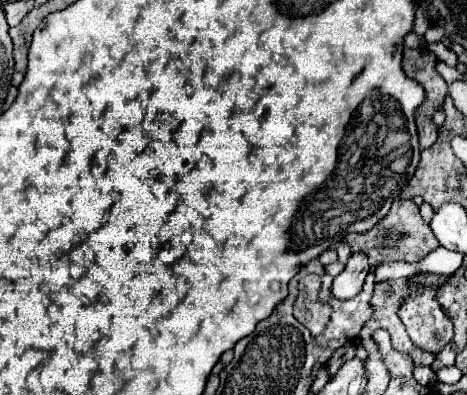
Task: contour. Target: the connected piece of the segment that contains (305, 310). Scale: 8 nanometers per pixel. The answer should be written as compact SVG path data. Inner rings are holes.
M308 275L300 280L300 295L294 303L294 317L310 329L312 335L320 335L320 331L328 325L328 305L318 301L321 278Z

